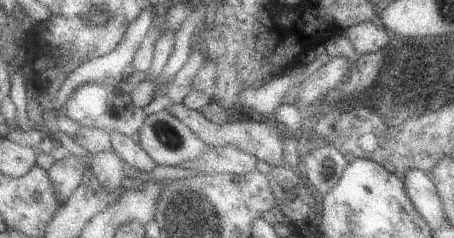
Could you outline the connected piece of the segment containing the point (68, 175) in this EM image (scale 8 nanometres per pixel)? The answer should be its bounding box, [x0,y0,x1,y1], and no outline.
[49,156,85,205]

